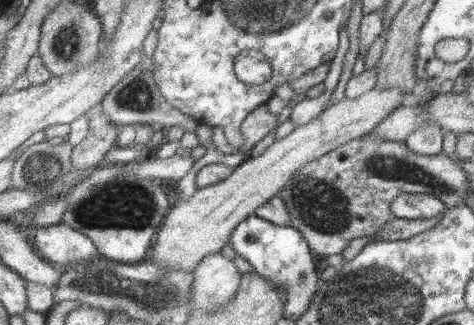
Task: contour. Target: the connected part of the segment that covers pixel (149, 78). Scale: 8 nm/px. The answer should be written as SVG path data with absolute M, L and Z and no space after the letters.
M138 66L134 68L111 92L104 98L102 102L105 114L109 118L113 118L113 122L117 122L120 126L131 124L135 126L137 123L149 123L153 126L167 130L173 126L182 126L186 132L194 132L201 123L195 120L195 117L185 114L181 109L175 108L164 96L159 88L153 69L143 70Z

